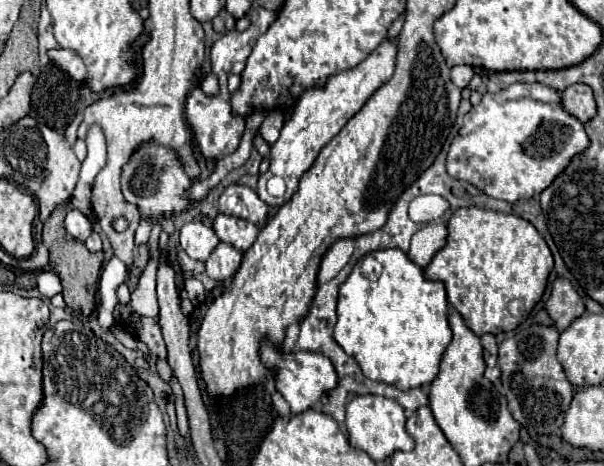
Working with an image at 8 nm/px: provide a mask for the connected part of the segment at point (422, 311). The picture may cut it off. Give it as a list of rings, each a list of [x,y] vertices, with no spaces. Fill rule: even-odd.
[[[388,248],[388,250],[378,250],[378,252],[372,252],[364,256],[354,266],[352,274],[346,278],[346,282],[340,286],[340,294],[338,294],[338,322],[334,326],[334,338],[336,342],[344,348],[344,352],[348,356],[352,356],[366,378],[370,380],[376,380],[376,382],[384,382],[384,384],[390,384],[390,386],[396,386],[398,390],[410,390],[410,388],[420,388],[422,384],[430,384],[436,374],[438,374],[438,366],[440,366],[440,358],[446,350],[446,346],[450,344],[452,340],[452,330],[450,330],[450,324],[448,324],[448,298],[446,298],[446,290],[444,290],[444,284],[442,282],[430,282],[424,278],[424,272],[420,266],[416,266],[402,250],[398,248]]]

